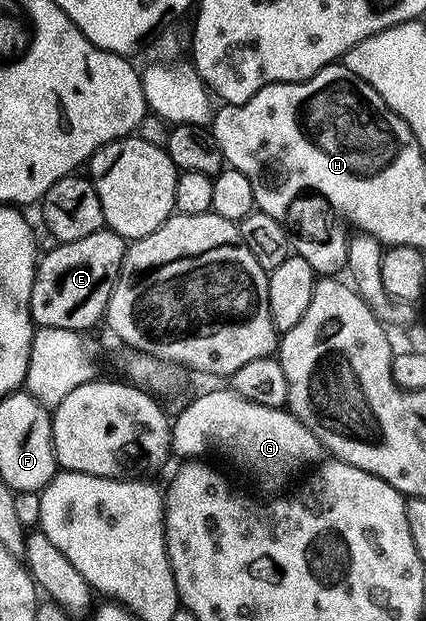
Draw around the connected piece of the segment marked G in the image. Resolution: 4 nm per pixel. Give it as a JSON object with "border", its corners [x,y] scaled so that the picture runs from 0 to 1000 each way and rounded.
{"border":[[[542,626],[528,630],[481,630],[462,636],[404,676],[404,731],[425,736],[481,736],[488,726],[512,726],[538,739],[549,739],[566,752],[577,752],[622,784],[667,786],[678,770],[704,752],[723,754],[756,738],[758,721],[739,704],[739,697],[721,684],[711,684],[669,655],[629,655],[599,652],[599,646],[580,646],[580,639],[561,639]]]}

